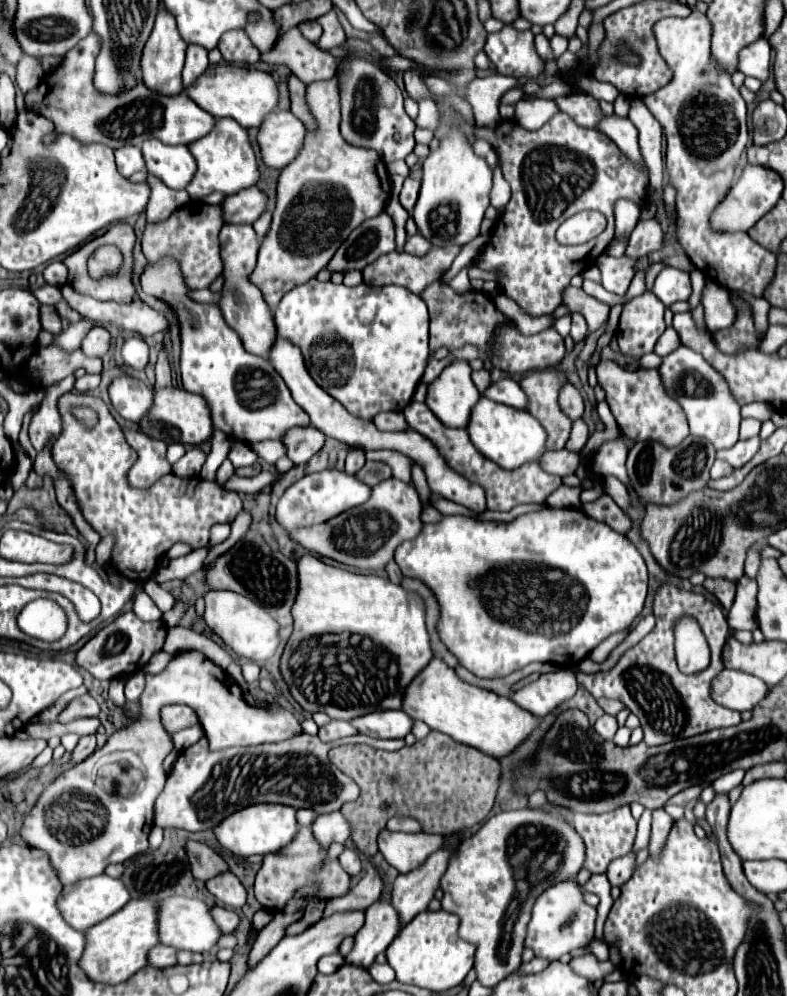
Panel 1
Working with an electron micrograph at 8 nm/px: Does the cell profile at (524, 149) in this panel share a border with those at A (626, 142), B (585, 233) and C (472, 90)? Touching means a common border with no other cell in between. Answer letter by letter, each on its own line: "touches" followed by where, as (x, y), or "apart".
A: touches (619, 149)
B: touches (588, 240)
C: touches (489, 127)

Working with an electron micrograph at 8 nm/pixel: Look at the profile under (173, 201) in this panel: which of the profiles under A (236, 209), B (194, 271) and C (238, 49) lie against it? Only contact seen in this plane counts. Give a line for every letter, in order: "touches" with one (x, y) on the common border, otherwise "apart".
A: apart
B: touches (169, 215)
C: apart

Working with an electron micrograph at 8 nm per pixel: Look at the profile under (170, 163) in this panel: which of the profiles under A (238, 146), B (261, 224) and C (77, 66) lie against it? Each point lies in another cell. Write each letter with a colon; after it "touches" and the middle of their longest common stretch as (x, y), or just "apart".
A: touches (195, 169)
B: apart
C: touches (163, 142)

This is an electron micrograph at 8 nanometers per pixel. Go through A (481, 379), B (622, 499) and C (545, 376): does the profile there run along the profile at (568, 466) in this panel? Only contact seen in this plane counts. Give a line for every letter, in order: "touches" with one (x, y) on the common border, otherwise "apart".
A: apart
B: apart
C: touches (555, 449)

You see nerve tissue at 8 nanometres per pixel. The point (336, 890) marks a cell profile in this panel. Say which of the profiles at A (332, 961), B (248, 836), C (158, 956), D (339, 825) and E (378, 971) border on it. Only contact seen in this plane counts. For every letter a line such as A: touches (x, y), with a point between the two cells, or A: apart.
A: apart
B: touches (285, 845)
C: apart
D: touches (315, 839)
E: apart

